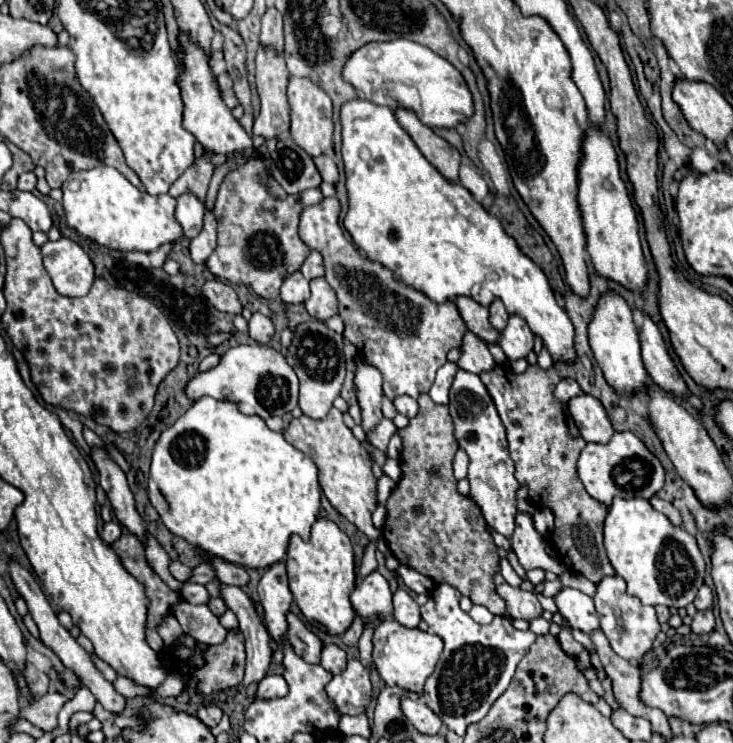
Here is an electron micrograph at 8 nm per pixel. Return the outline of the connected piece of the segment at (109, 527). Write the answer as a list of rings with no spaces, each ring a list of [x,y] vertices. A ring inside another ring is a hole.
[[[108,522],[108,524],[104,524],[104,528],[102,528],[102,532],[100,532],[100,536],[102,536],[102,540],[106,542],[106,544],[112,544],[112,542],[116,542],[118,538],[120,538],[120,524],[118,522]]]

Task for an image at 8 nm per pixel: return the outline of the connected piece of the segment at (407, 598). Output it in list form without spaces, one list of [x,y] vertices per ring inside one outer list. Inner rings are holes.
[[[404,588],[394,592],[394,618],[406,628],[416,628],[420,624],[420,606]]]

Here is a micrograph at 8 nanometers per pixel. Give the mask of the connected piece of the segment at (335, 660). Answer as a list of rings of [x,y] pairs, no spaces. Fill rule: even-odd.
[[[336,644],[324,646],[322,648],[322,666],[332,674],[340,674],[346,668],[346,652]]]

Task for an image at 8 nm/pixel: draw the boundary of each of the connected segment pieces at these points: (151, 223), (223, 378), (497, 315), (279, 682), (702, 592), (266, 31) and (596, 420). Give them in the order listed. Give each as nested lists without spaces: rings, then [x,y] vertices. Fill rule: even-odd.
[[[112,166],[72,172],[64,182],[62,192],[68,226],[100,246],[120,252],[154,252],[162,244],[170,244],[182,236],[182,226],[174,218],[176,198],[168,194],[150,196],[148,192],[140,192]]]
[[[234,346],[222,356],[216,368],[194,376],[186,386],[186,394],[192,400],[198,400],[202,396],[232,400],[238,404],[240,412],[256,414],[266,420],[268,416],[284,416],[298,406],[298,378],[286,362],[284,354],[274,350],[272,346]]]
[[[496,298],[496,300],[490,304],[490,324],[492,324],[498,332],[502,332],[502,330],[506,328],[506,322],[508,322],[508,312],[506,312],[502,300]]]
[[[266,676],[260,680],[260,686],[258,686],[258,692],[256,696],[258,698],[282,698],[288,694],[288,684],[282,676]]]
[[[704,584],[704,586],[698,590],[698,596],[696,596],[696,600],[694,600],[694,606],[696,606],[698,610],[708,610],[708,608],[712,608],[712,602],[714,602],[712,590]]]
[[[272,6],[264,12],[262,16],[262,34],[260,34],[260,42],[264,46],[274,46],[274,48],[282,48],[284,46],[284,36],[282,36],[282,16],[280,12]]]
[[[588,394],[574,396],[568,402],[568,412],[572,422],[576,424],[580,436],[586,442],[598,442],[598,444],[608,444],[608,440],[614,434],[614,428],[604,412],[604,406],[600,400]]]

